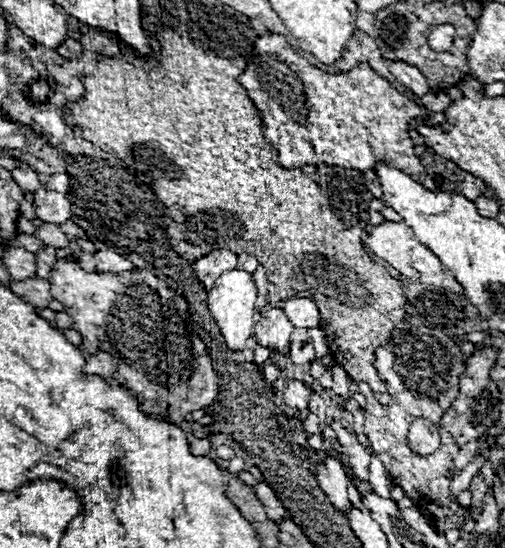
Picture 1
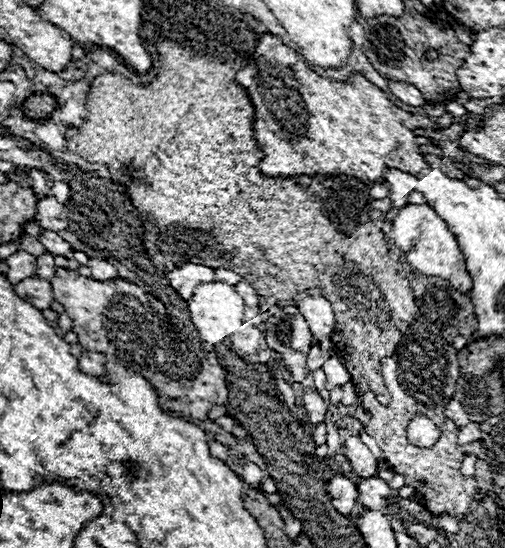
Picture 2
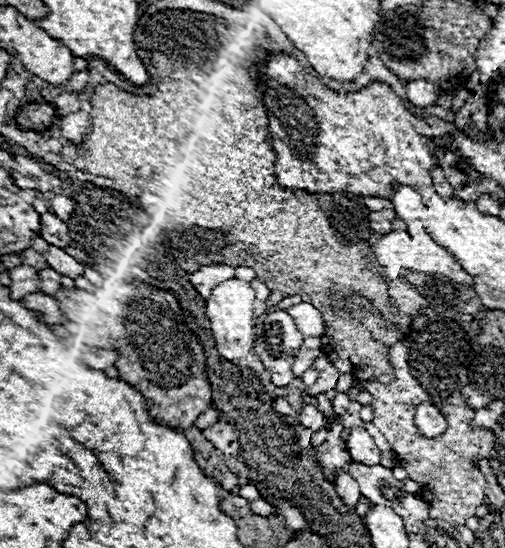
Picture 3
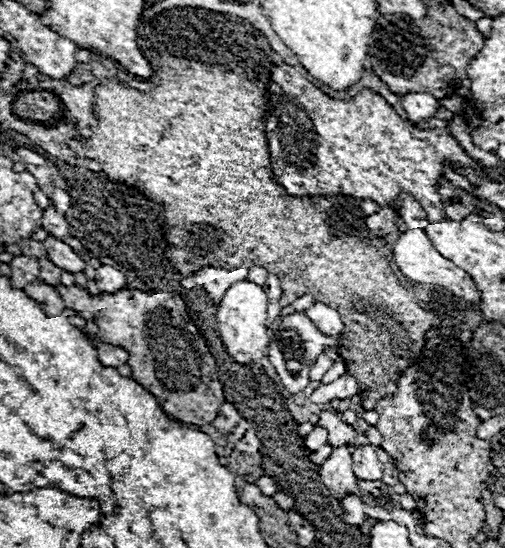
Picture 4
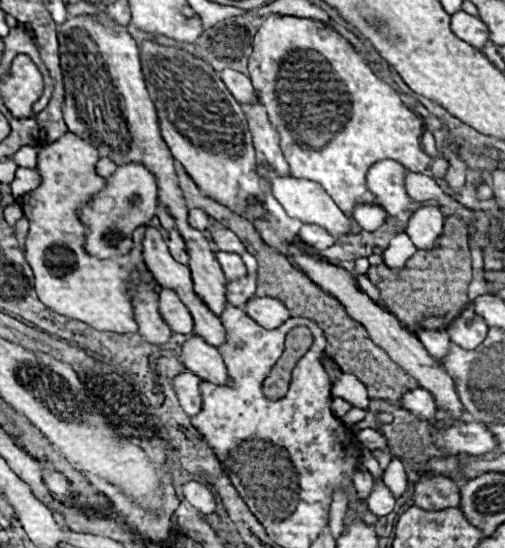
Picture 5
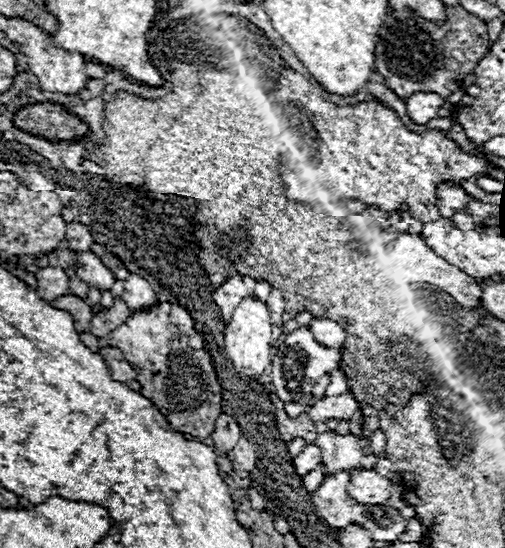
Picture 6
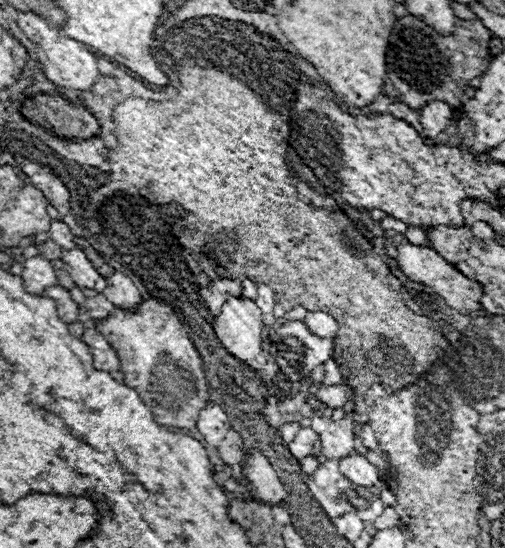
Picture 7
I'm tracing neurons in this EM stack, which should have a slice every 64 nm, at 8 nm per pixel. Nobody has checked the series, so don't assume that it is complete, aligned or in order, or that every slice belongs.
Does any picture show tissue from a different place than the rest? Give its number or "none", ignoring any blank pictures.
5

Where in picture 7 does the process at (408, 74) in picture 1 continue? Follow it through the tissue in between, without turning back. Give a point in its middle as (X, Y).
(435, 116)

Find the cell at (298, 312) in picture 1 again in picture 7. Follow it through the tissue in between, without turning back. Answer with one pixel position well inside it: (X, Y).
(323, 325)

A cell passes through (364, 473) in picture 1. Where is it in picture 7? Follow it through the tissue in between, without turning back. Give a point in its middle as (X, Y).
(358, 470)

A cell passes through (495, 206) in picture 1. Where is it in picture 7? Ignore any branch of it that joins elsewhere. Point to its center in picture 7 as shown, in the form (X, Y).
(483, 230)

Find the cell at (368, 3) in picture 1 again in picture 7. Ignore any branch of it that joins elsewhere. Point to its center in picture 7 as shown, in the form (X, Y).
(434, 9)

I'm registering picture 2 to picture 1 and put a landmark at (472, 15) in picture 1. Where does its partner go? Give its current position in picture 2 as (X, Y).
(462, 36)

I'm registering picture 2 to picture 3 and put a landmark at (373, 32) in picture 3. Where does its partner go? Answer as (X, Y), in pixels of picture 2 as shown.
(360, 37)

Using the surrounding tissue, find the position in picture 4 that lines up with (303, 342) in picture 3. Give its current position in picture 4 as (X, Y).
(318, 345)

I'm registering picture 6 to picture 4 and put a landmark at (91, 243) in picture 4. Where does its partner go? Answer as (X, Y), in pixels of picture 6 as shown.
(118, 246)

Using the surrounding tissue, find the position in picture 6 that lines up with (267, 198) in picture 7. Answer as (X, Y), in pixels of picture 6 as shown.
(260, 197)

